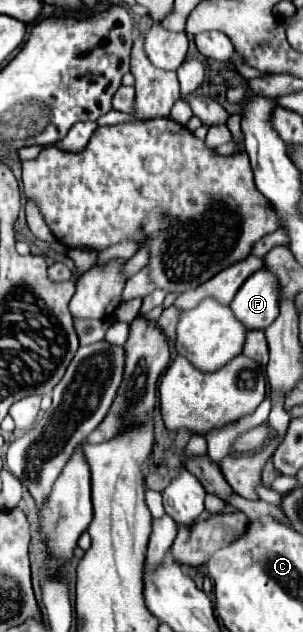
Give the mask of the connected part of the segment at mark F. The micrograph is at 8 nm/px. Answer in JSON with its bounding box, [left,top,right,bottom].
[230,270,278,330]

